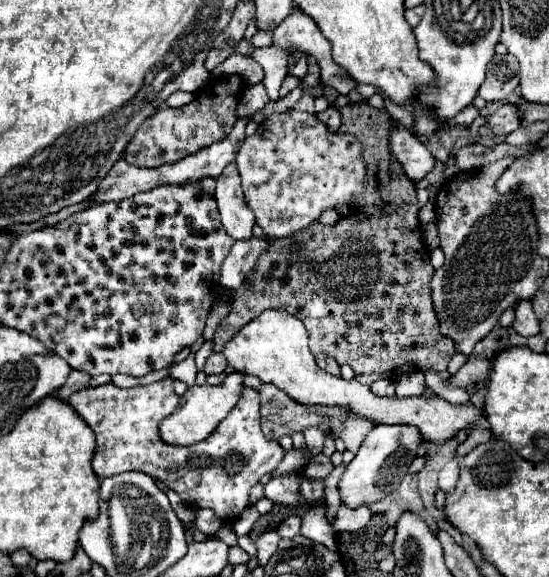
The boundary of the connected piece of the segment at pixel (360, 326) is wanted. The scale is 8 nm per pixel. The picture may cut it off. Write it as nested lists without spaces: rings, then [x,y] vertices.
[[[374,108],[374,114],[366,114],[366,118],[342,120],[340,130],[362,140],[364,162],[370,170],[366,194],[362,194],[358,202],[352,202],[352,214],[340,218],[336,226],[316,222],[314,226],[292,234],[290,238],[282,238],[282,242],[272,242],[270,250],[258,258],[254,270],[234,292],[232,312],[220,322],[214,334],[216,352],[222,350],[228,338],[234,336],[242,324],[250,322],[250,308],[276,308],[286,310],[304,322],[310,336],[310,352],[314,356],[328,354],[340,366],[348,364],[356,372],[356,380],[360,384],[372,384],[378,378],[398,380],[404,372],[426,368],[434,368],[438,372],[446,370],[456,346],[440,332],[440,322],[432,304],[430,280],[434,276],[434,268],[430,264],[430,250],[424,244],[418,224],[416,188],[406,176],[394,178],[388,170],[392,154],[386,138],[386,118],[390,118],[386,110]]]

